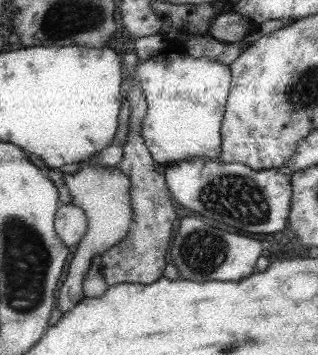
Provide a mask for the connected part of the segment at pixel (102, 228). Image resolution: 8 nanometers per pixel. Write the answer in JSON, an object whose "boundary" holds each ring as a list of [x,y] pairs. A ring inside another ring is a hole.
{"boundary":[[[88,164],[74,174],[64,174],[62,183],[68,187],[68,193],[72,197],[70,204],[78,207],[87,219],[87,230],[82,240],[77,244],[77,249],[68,265],[69,270],[62,285],[60,285],[60,289],[58,289],[58,295],[56,295],[56,307],[64,315],[84,298],[82,281],[94,256],[108,251],[116,243],[120,243],[126,235],[131,223],[132,201],[130,197],[131,183],[115,166]]]}

